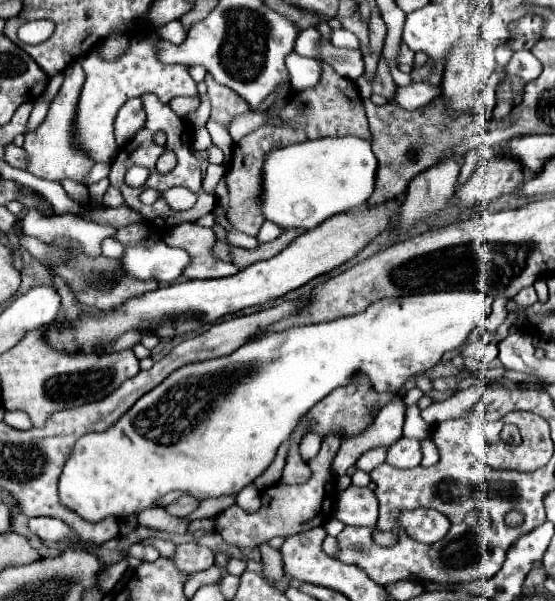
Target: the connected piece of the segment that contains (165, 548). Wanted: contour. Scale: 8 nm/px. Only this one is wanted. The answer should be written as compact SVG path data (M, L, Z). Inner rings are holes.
M152 538L143 540L141 543L153 545L156 550L160 552L160 556L164 556L164 558L170 558L170 556L174 556L174 552L176 552L176 544L168 542L168 540Z

